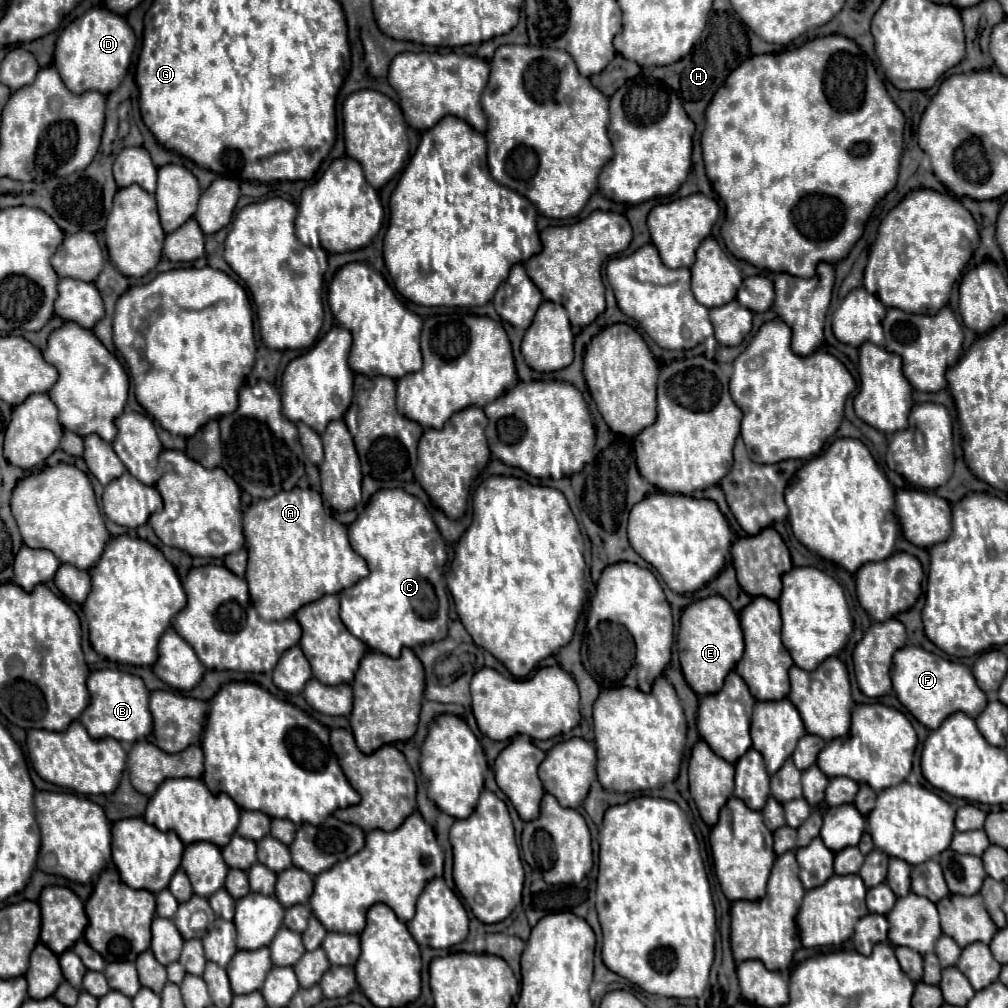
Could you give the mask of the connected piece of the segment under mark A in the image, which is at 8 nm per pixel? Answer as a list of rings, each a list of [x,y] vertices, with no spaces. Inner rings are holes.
[[[295,487],[291,491],[281,491],[271,499],[255,501],[247,507],[243,515],[243,531],[249,560],[245,581],[249,583],[249,595],[253,605],[259,617],[265,621],[289,619],[305,603],[317,601],[327,593],[339,593],[369,573],[365,559],[361,559],[361,555],[357,555],[349,545],[347,527],[327,515],[321,495],[315,489]]]

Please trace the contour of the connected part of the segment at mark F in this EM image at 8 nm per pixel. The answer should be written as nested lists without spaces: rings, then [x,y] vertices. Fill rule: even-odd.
[[[907,645],[897,651],[897,655],[893,655],[891,679],[899,701],[927,729],[937,729],[943,719],[957,711],[969,717],[977,717],[987,705],[987,695],[977,687],[969,667],[933,655],[915,645]]]

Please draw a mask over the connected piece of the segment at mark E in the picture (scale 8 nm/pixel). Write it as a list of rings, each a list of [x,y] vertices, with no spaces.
[[[713,595],[691,603],[683,611],[677,635],[677,651],[685,681],[697,695],[721,691],[725,677],[743,657],[743,631],[739,625],[739,615],[733,611],[727,599]]]

